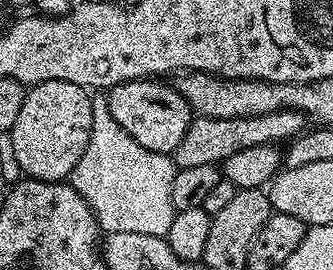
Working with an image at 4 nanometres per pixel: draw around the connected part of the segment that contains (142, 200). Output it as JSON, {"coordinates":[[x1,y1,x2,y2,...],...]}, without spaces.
{"coordinates":[[105,96,93,99,92,128,88,136,88,148,84,148,84,156,80,156,68,182,76,192,80,192,80,196,84,196,84,200,92,208,95,223,106,234,144,232,144,236,165,238,168,228,172,228,172,220,176,213,172,204,172,180,175,169,171,155,152,152,136,144,136,140,132,140,132,136,128,136,128,132,124,132,124,128,120,128,116,120,112,120,112,112,108,108,108,100]]}

